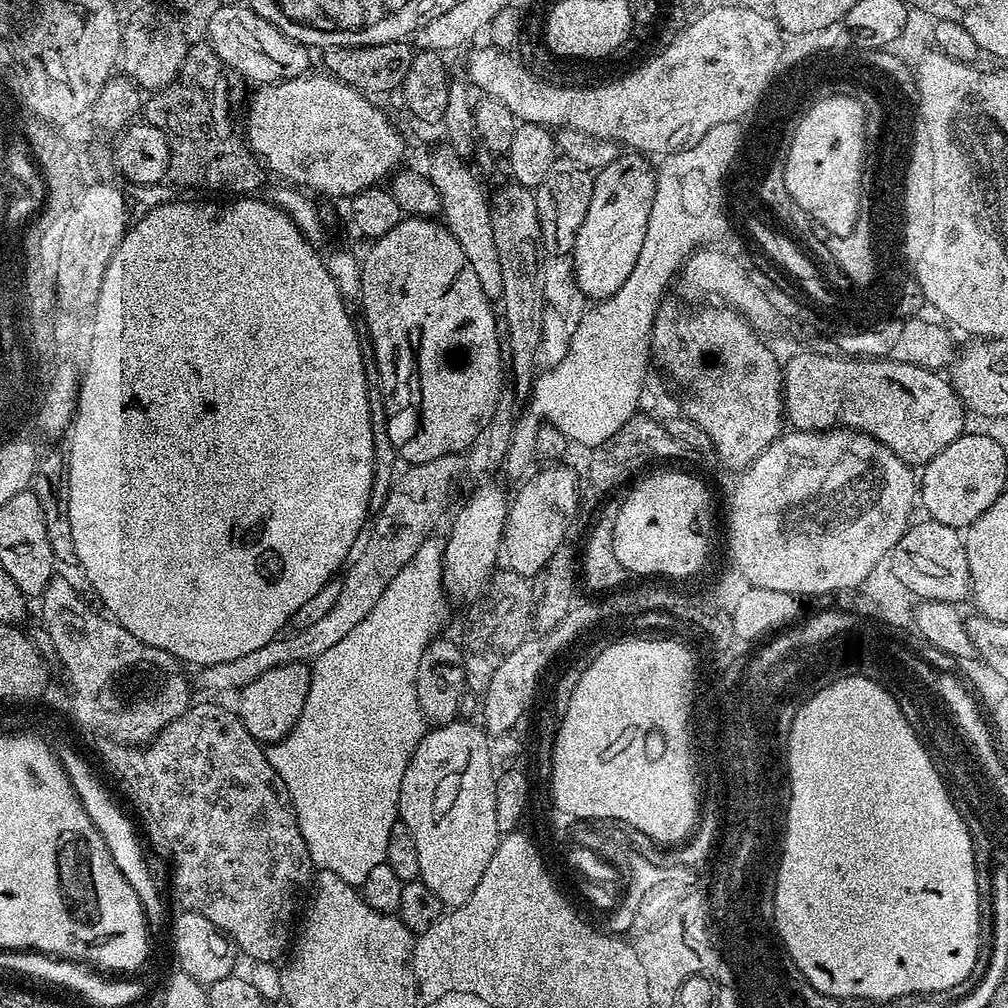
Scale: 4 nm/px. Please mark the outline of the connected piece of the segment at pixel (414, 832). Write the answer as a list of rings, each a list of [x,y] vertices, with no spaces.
[[[457,718],[451,724],[432,726],[425,731],[424,737],[420,739],[414,754],[410,758],[410,766],[406,766],[406,774],[402,774],[398,820],[399,823],[406,826],[406,830],[410,830],[410,834],[414,838],[414,846],[418,849],[418,870],[420,871],[418,879],[426,886],[430,886],[430,890],[434,890],[434,894],[438,894],[440,901],[449,909],[462,906],[470,898],[470,894],[474,894],[478,882],[482,882],[482,873],[486,870],[490,858],[494,858],[494,850],[498,846],[502,835],[498,830],[498,806],[496,805],[496,778],[498,773],[491,764],[493,755],[493,749],[490,747],[490,737],[484,728],[479,723]]]

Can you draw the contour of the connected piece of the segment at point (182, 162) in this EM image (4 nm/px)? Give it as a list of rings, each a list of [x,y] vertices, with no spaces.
[[[193,43],[182,62],[182,70],[174,82],[165,88],[153,91],[142,108],[147,123],[162,130],[169,144],[169,166],[167,179],[184,188],[213,188],[216,192],[232,194],[256,194],[264,184],[266,169],[252,153],[243,139],[232,133],[232,112],[228,109],[228,76],[224,63],[216,57],[216,51],[207,43]]]

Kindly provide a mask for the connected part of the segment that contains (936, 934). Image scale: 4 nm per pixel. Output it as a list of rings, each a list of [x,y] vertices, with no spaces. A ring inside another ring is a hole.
[[[862,676],[843,679],[839,685],[830,685],[811,697],[806,702],[806,710],[810,712],[810,716],[804,716],[804,724],[793,724],[796,738],[792,740],[790,752],[792,780],[796,780],[796,800],[792,800],[790,835],[785,838],[780,853],[774,894],[776,934],[788,951],[788,957],[796,963],[798,970],[814,985],[817,992],[840,1000],[899,1001],[903,996],[950,990],[952,986],[963,984],[980,960],[975,852],[972,849],[971,834],[956,809],[941,769],[934,760],[932,765],[929,749],[902,714],[895,695],[874,680],[867,680]]]

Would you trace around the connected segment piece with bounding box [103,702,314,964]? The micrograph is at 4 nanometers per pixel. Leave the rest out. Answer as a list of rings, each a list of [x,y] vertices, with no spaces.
[[[199,702],[189,706],[177,720],[170,722],[170,726],[163,728],[149,744],[143,746],[122,744],[111,738],[105,739],[103,743],[104,764],[112,771],[121,794],[132,803],[133,810],[140,815],[140,820],[148,831],[149,842],[154,847],[168,852],[169,858],[172,859],[172,892],[176,895],[177,902],[181,904],[179,907],[186,912],[202,914],[202,918],[210,918],[210,922],[214,922],[214,926],[221,928],[237,949],[243,955],[245,952],[252,962],[271,964],[279,961],[279,956],[283,957],[289,951],[290,941],[294,936],[292,919],[296,916],[296,899],[307,884],[309,887],[314,876],[314,865],[310,858],[310,850],[306,850],[306,838],[302,838],[302,830],[298,826],[290,790],[286,790],[286,782],[282,782],[274,766],[270,766],[265,745],[253,738],[250,730],[246,730],[246,726],[233,709],[231,712],[220,704],[199,704]]]

